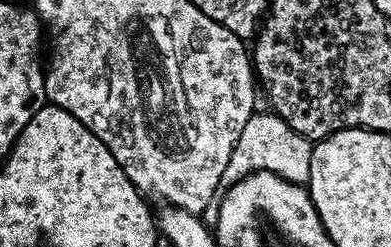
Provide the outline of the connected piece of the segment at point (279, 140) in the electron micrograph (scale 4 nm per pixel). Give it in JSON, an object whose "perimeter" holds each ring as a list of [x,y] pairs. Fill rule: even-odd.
{"perimeter":[[[256,111],[245,123],[240,139],[233,149],[230,165],[225,168],[223,180],[241,181],[248,174],[266,172],[280,175],[294,184],[309,184],[313,142],[288,127],[285,120],[272,111]]]}

